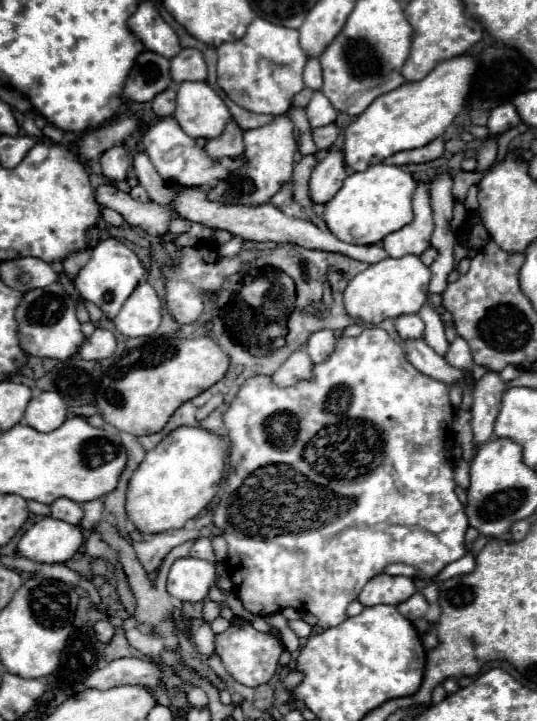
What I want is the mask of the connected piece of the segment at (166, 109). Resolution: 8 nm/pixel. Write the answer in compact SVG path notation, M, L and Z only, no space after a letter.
M176 86L166 88L164 92L160 92L154 100L152 100L152 110L156 112L156 116L172 116L176 108Z

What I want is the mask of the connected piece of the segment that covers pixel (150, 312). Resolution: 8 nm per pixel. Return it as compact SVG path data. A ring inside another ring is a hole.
M142 282L124 302L122 310L114 318L114 326L126 338L140 338L152 334L160 326L160 320L158 294L148 282Z

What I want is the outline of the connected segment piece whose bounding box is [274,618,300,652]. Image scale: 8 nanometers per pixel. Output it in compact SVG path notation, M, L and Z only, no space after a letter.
M276 618L274 624L276 624L276 628L280 630L280 642L284 644L284 648L286 648L288 652L296 652L296 650L300 648L300 640L298 640L298 636L286 626L286 620L284 620L284 618Z

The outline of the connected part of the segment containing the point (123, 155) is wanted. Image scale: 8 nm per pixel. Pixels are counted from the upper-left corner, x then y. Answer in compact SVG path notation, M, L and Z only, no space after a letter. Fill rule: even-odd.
M122 144L106 150L100 156L100 168L102 174L114 182L126 180L126 172L130 168L130 152Z

